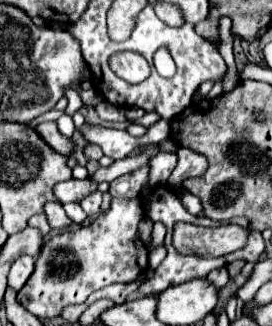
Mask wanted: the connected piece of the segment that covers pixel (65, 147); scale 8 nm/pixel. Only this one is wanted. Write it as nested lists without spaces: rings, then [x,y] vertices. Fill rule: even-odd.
[[[54,121],[36,125],[36,133],[38,133],[54,151],[58,151],[58,153],[62,153],[62,155],[70,155],[70,153],[72,153],[72,141],[66,139],[66,137],[62,137],[62,135],[58,133],[58,127],[56,127]]]

